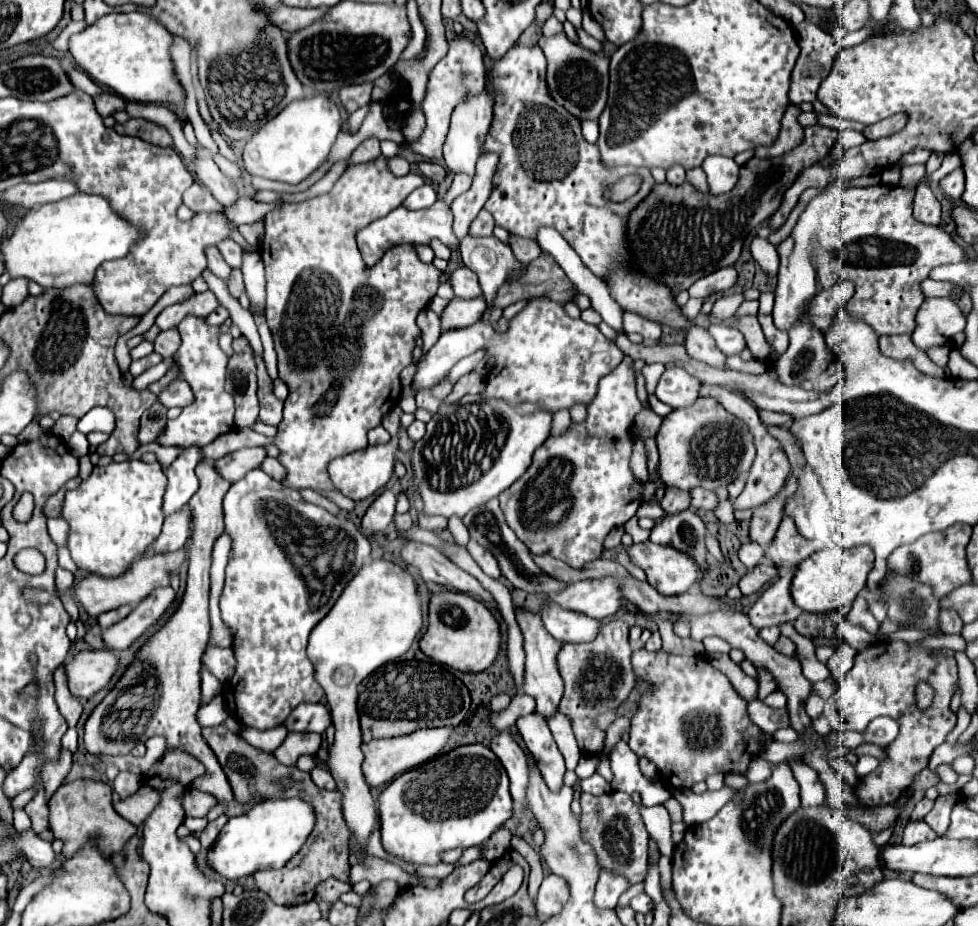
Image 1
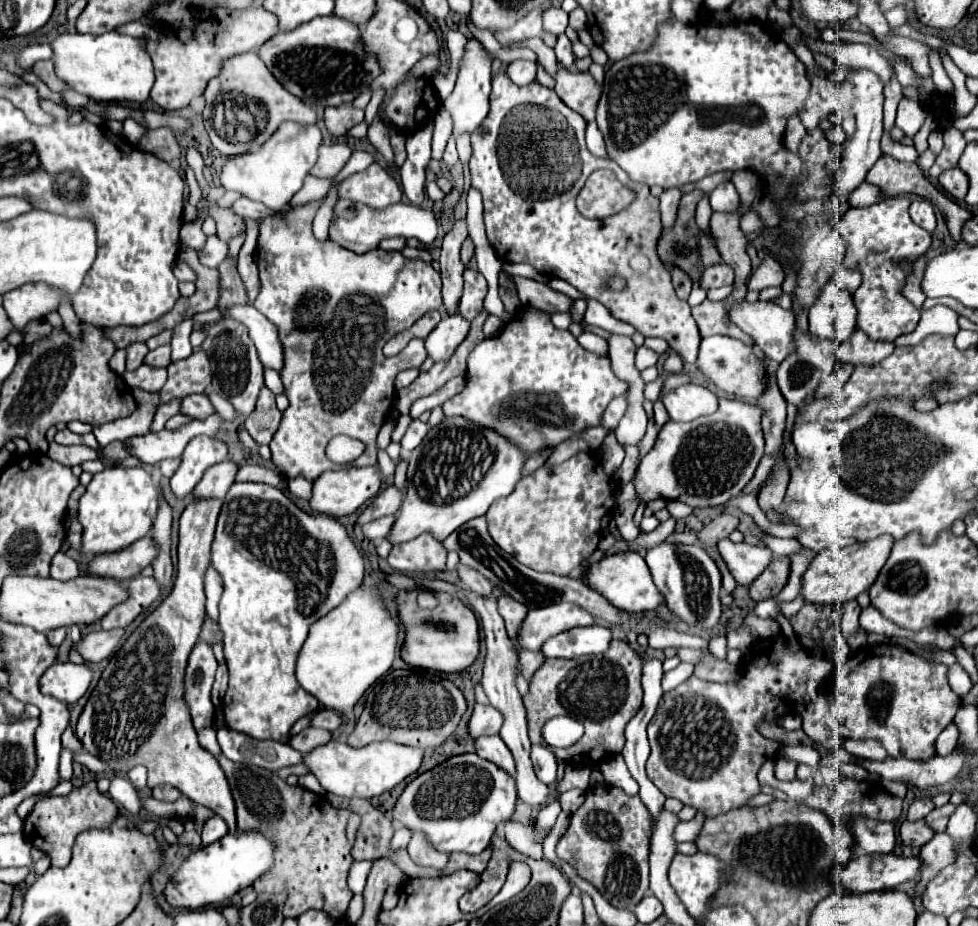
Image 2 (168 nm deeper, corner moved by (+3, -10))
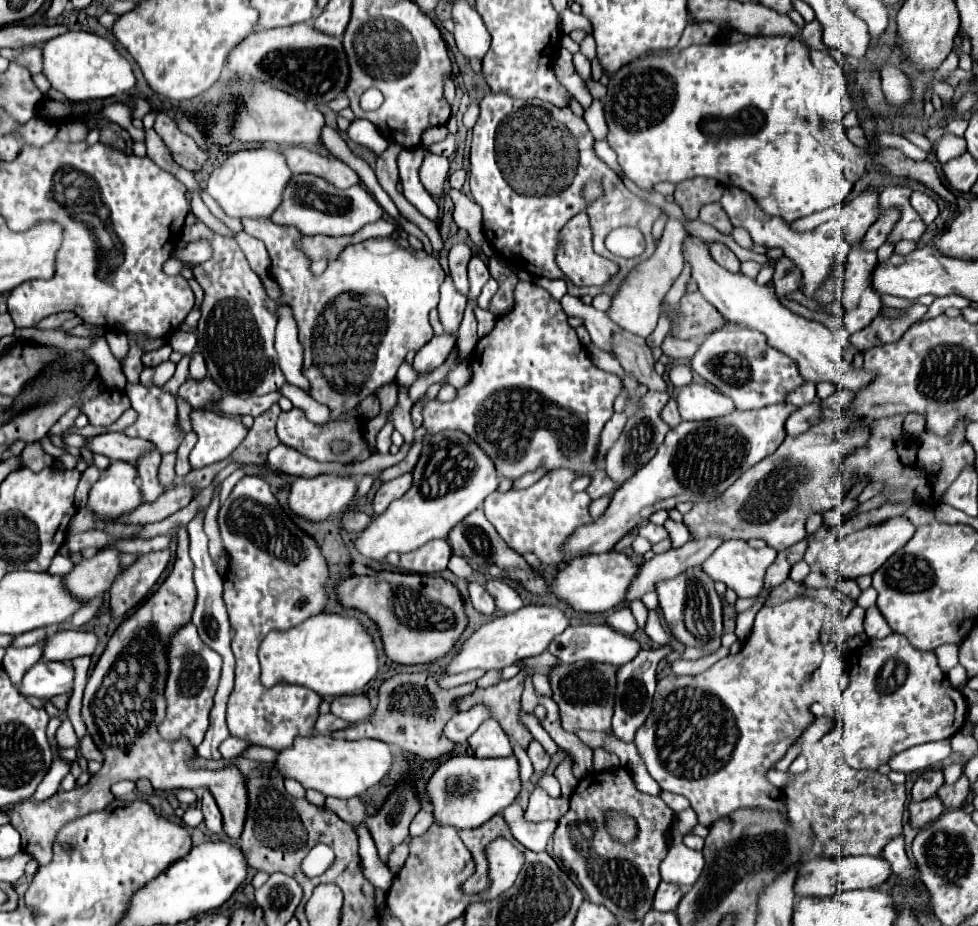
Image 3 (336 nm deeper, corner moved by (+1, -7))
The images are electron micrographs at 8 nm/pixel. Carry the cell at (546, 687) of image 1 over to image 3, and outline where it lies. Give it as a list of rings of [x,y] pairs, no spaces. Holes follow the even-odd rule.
[[[488,579],[484,583],[484,587],[492,595],[492,599],[496,601],[496,609],[500,609],[504,613],[512,613],[512,611],[518,611],[522,607],[522,599],[508,583],[504,583],[500,579]]]

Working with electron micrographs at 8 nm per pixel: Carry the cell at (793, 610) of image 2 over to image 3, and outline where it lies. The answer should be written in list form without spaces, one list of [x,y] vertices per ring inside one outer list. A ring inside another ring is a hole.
[[[819,570],[811,571],[804,581],[806,588],[820,588],[826,583],[826,576],[823,575]]]

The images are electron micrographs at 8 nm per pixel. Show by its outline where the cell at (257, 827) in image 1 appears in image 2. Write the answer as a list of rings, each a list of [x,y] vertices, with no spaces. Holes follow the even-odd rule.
[[[234,832],[222,840],[200,848],[190,854],[174,878],[166,884],[166,900],[176,908],[200,908],[210,904],[222,904],[238,890],[254,884],[258,876],[274,866],[274,842],[262,832]]]

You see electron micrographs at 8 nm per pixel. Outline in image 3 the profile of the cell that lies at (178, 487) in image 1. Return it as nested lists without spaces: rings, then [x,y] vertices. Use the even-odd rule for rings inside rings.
[[[192,409],[190,419],[192,429],[198,433],[198,443],[190,453],[192,467],[206,467],[230,457],[230,453],[248,435],[248,427],[244,427],[240,419],[220,415],[210,409]]]

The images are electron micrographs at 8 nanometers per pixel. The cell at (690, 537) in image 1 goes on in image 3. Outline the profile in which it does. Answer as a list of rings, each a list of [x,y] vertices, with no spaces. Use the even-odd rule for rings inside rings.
[[[692,567],[680,577],[662,581],[656,587],[656,593],[658,593],[658,603],[664,615],[664,623],[668,625],[674,641],[682,643],[684,647],[704,649],[706,653],[712,653],[720,647],[722,601],[718,593],[714,591],[714,581],[700,567]]]

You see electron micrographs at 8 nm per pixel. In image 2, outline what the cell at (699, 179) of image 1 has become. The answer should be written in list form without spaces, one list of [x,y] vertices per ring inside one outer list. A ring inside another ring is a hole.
[[[704,196],[704,198],[698,202],[698,210],[696,210],[696,224],[698,224],[698,228],[708,230],[710,216],[712,216],[712,208],[710,208],[710,202],[708,202],[708,196]]]

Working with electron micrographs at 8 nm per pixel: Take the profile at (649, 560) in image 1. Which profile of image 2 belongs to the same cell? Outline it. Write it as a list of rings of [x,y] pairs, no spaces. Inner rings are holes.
[[[616,552],[612,556],[604,556],[598,564],[592,564],[588,568],[584,582],[590,588],[604,594],[620,610],[648,612],[648,610],[656,610],[660,604],[664,604],[664,596],[662,596],[662,592],[658,592],[652,576],[650,576],[650,568],[638,552]]]

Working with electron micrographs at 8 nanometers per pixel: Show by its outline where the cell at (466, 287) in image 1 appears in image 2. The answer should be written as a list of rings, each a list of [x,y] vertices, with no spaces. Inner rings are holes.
[[[466,268],[464,270],[464,290],[458,302],[458,312],[466,318],[466,320],[474,320],[480,310],[482,310],[482,302],[486,298],[488,292],[488,284],[484,280],[484,276],[478,270]]]

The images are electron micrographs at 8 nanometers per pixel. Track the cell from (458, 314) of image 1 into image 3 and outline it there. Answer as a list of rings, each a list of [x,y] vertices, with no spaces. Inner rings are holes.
[[[442,333],[442,335],[434,335],[414,357],[414,371],[416,373],[428,373],[434,371],[436,367],[440,367],[444,363],[444,359],[448,357],[448,353],[454,347],[454,337]]]

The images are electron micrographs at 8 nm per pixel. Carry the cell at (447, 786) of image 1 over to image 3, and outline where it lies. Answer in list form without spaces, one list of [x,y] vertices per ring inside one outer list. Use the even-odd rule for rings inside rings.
[[[456,755],[442,763],[426,785],[426,793],[434,805],[434,819],[440,825],[452,825],[456,829],[474,829],[486,823],[496,813],[514,803],[520,793],[518,761],[516,757],[488,757],[478,759],[474,755]]]

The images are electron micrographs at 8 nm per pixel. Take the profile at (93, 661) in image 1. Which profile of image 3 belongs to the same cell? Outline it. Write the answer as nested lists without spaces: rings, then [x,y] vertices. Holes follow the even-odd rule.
[[[38,661],[34,667],[30,667],[18,685],[18,693],[24,697],[38,697],[38,699],[50,699],[58,693],[68,693],[74,687],[74,669],[66,663],[50,663],[50,661]]]

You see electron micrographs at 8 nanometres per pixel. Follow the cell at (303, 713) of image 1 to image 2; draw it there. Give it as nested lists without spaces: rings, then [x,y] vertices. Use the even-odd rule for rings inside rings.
[[[322,708],[322,710],[312,718],[312,722],[310,722],[312,728],[324,728],[324,730],[328,730],[328,732],[338,730],[340,724],[342,724],[340,716],[338,716],[336,712],[332,712],[332,710],[326,710],[326,708]]]

